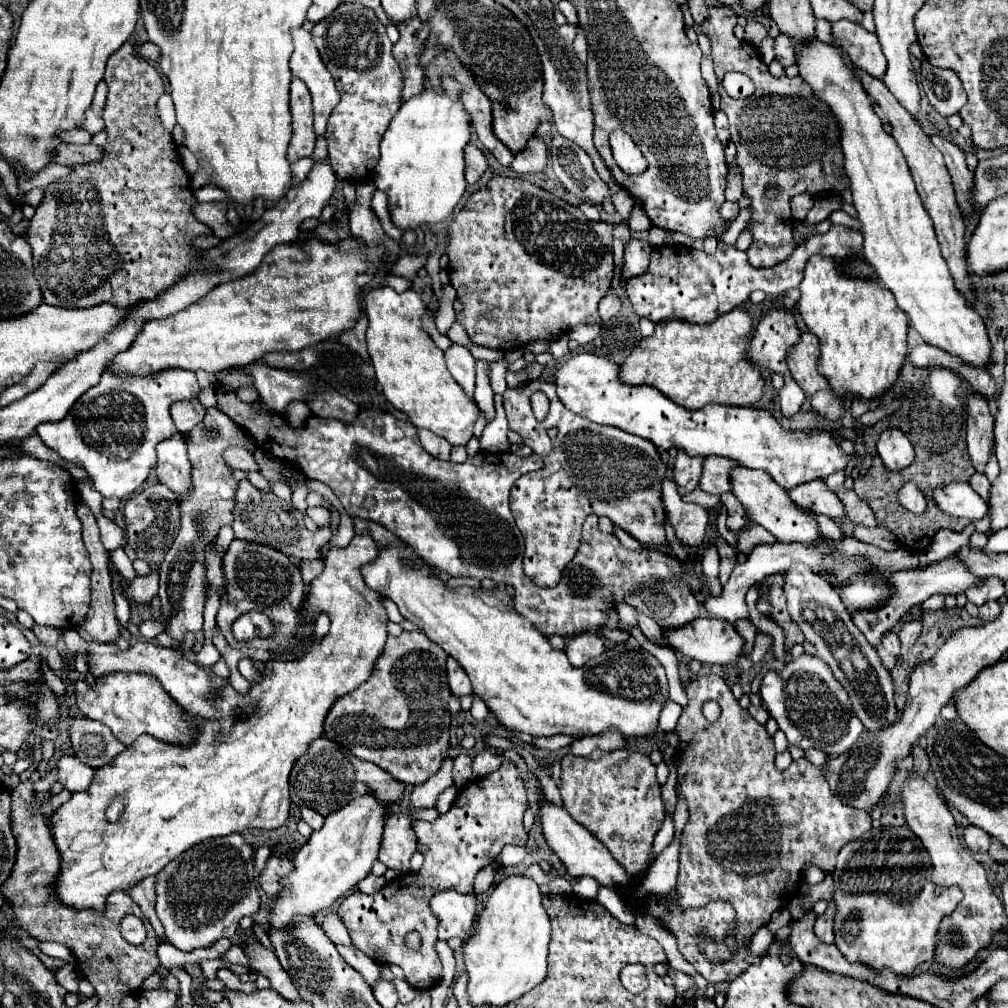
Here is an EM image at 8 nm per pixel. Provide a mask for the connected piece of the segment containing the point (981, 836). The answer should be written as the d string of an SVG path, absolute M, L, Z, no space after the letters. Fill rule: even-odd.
M974 825L964 827L964 841L966 841L968 849L972 849L972 851L980 851L980 853L988 851L990 839L992 837L986 831L982 831L980 827L974 827Z

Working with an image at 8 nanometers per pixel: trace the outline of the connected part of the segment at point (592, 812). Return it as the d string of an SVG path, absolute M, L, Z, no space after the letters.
M618 749L618 751L594 751L588 757L574 757L564 755L562 757L562 787L560 795L564 801L564 809L570 813L570 817L584 825L594 837L598 837L612 853L612 857L628 871L628 873L644 873L644 865L650 857L654 835L660 831L662 821L666 817L664 805L660 799L660 785L656 781L656 767L646 755L640 755L636 751Z

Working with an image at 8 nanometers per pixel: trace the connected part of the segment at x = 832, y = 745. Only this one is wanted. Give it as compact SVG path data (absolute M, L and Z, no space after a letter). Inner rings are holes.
M810 653L792 659L782 671L768 671L762 679L760 693L766 709L786 733L790 745L804 751L814 747L828 755L842 755L850 745L854 745L862 731L862 723L852 715L846 689L834 679L830 667Z

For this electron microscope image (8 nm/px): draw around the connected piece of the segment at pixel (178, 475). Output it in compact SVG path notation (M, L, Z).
M180 433L158 445L156 477L162 485L168 485L176 497L190 493L190 461L186 455L186 443Z

